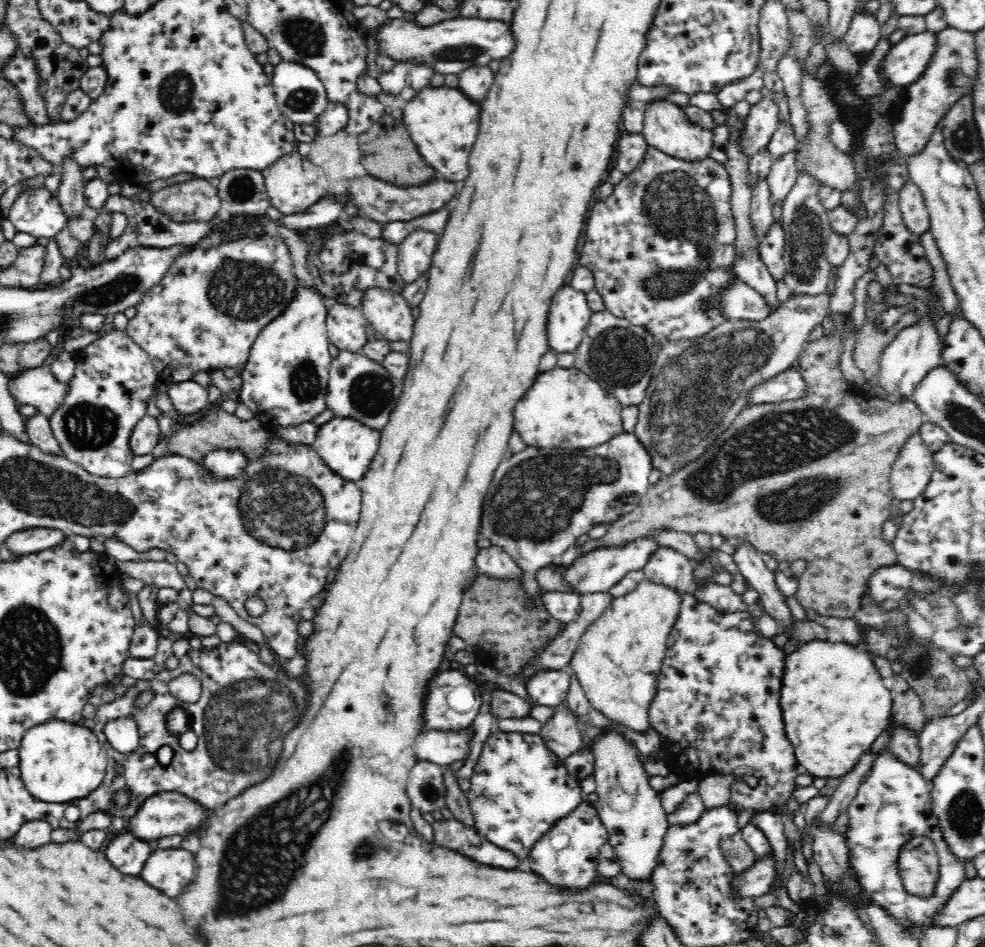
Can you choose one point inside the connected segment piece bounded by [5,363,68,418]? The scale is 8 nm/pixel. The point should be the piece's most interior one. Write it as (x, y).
(36, 387)

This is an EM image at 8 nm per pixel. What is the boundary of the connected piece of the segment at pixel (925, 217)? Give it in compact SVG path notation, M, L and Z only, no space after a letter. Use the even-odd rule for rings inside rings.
M910 180L899 190L899 207L904 223L912 232L922 235L930 231L930 217L924 195L920 187Z

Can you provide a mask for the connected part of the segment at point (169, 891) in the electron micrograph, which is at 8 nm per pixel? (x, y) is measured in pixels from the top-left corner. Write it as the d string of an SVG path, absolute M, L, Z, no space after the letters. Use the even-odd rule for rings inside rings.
M154 850L148 864L144 866L142 878L160 888L166 896L184 894L196 878L196 856L188 850Z

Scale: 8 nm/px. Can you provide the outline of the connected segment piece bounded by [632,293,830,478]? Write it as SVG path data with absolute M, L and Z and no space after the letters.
M827 293L816 294L816 296L810 294L794 294L791 295L786 302L781 303L780 306L778 306L778 310L774 310L774 312L769 314L768 318L760 322L725 320L710 332L699 337L689 339L685 337L684 339L678 339L676 341L672 341L668 339L668 337L665 338L664 343L657 349L657 359L653 361L652 367L653 376L647 387L644 400L637 406L639 418L635 424L635 430L632 432L638 442L640 442L640 445L644 447L644 451L650 456L652 468L660 472L661 478L667 478L668 476L672 476L672 474L676 474L676 472L682 470L686 464L690 464L702 457L730 424L734 423L734 420L740 415L740 412L743 412L747 407L751 406L751 395L756 388L760 387L764 382L771 380L771 378L776 377L778 374L785 372L786 369L795 367L799 354L804 350L806 339L810 332L812 332L816 326L820 325L823 319L830 313L829 298L830 295Z

